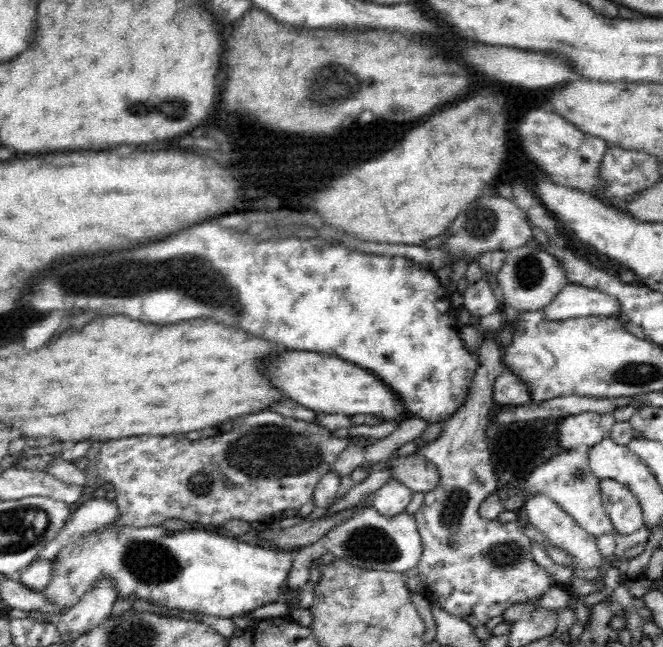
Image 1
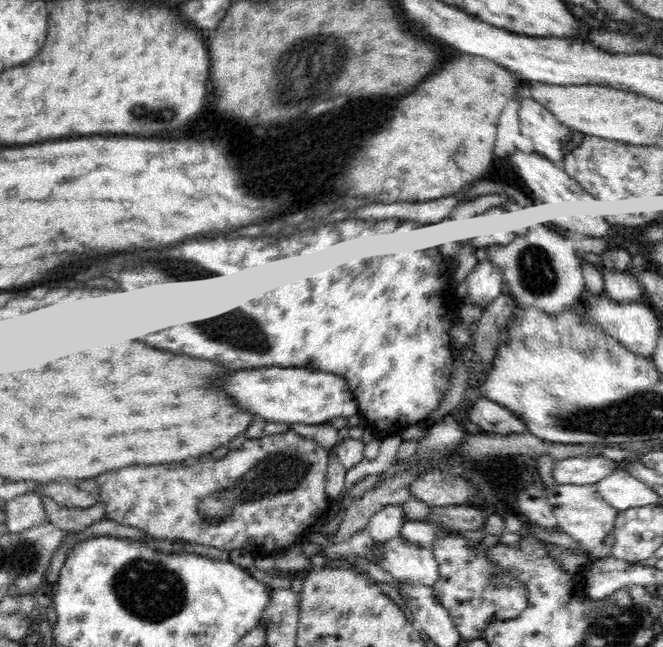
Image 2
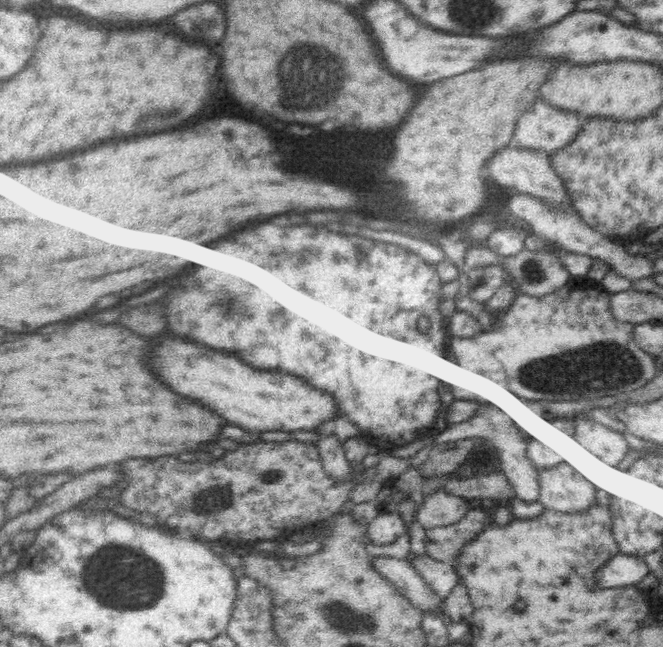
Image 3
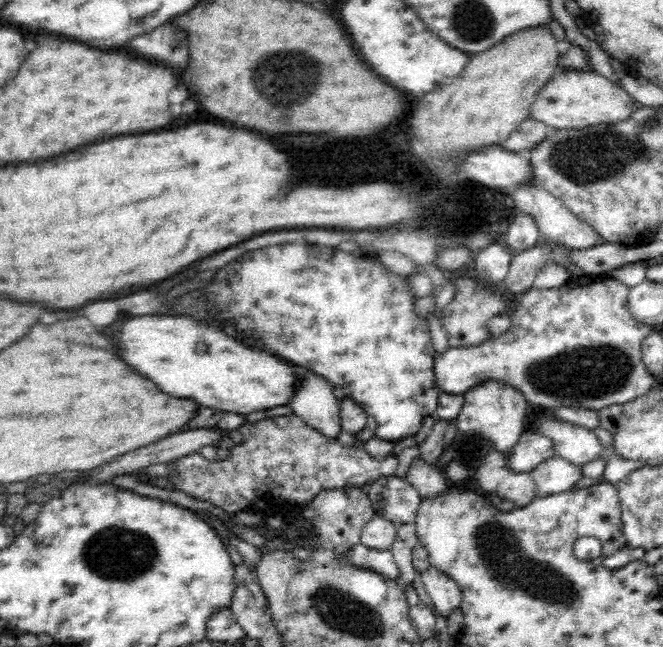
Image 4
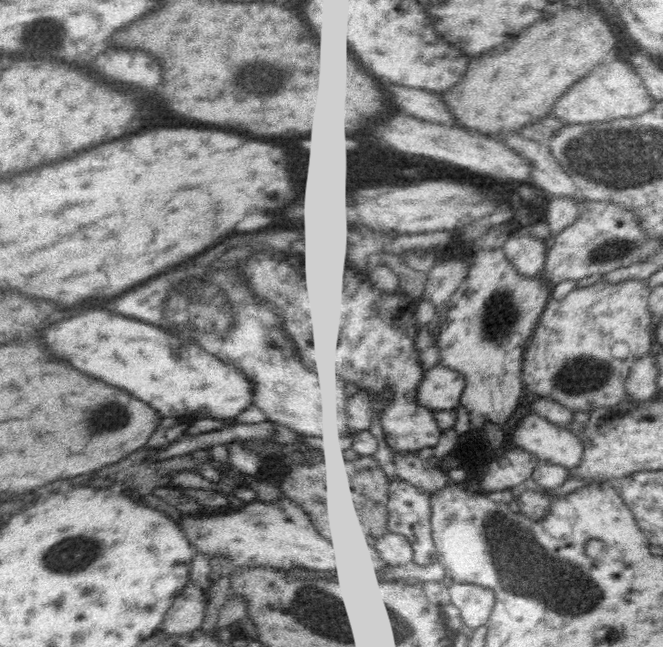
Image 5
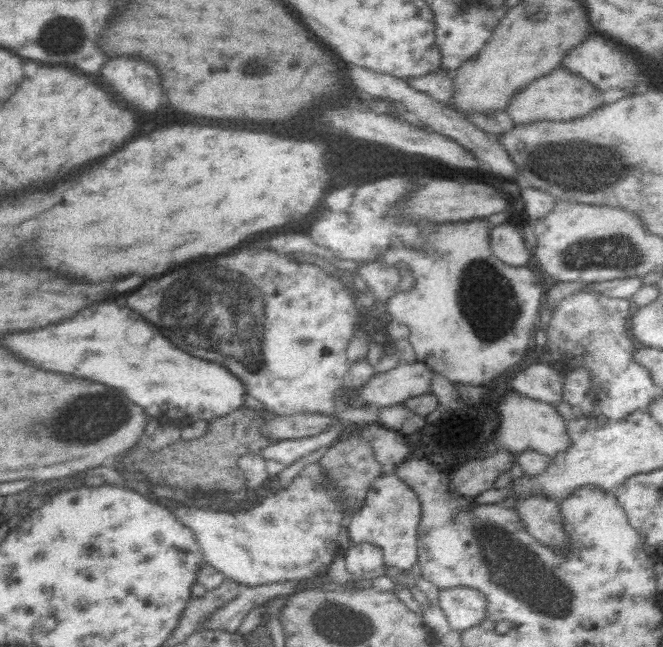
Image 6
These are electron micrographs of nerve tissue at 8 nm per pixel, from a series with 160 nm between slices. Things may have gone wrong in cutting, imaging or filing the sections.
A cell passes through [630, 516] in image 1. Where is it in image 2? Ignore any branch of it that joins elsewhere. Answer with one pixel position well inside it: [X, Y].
[640, 530]

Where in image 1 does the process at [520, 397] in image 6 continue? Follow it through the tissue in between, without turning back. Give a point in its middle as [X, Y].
[608, 461]

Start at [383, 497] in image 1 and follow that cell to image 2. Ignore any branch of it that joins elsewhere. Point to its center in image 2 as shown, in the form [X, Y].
[386, 525]

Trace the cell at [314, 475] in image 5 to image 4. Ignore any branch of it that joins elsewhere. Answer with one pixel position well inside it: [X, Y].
[347, 625]

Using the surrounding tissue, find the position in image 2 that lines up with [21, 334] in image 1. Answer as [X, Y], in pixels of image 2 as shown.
[7, 305]

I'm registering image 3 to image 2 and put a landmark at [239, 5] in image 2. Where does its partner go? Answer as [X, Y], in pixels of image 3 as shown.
[262, 2]

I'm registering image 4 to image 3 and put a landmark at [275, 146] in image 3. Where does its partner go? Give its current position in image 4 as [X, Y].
[263, 157]

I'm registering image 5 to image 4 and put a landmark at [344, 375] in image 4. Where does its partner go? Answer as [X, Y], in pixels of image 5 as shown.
[352, 386]

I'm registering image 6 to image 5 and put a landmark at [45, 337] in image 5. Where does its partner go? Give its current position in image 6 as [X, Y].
[54, 331]

